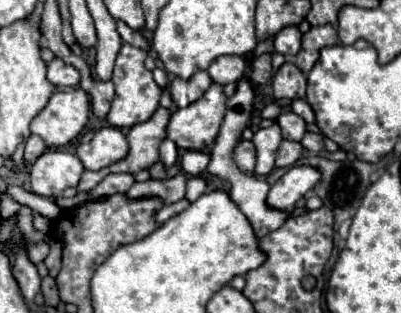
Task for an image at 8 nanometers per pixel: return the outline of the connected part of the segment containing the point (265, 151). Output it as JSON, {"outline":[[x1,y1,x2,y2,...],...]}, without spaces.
{"outline":[[274,122,270,128,262,128,254,134,252,138,254,146,256,146,256,174,270,174,274,168,274,158,276,158,276,150,282,142,282,134,280,134,280,126,278,122]]}

